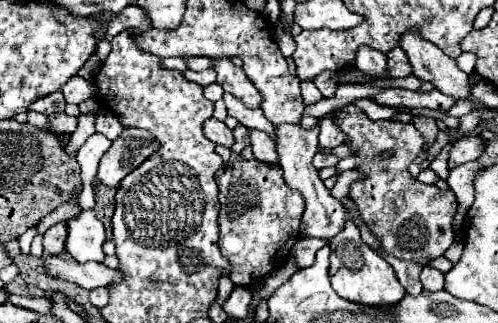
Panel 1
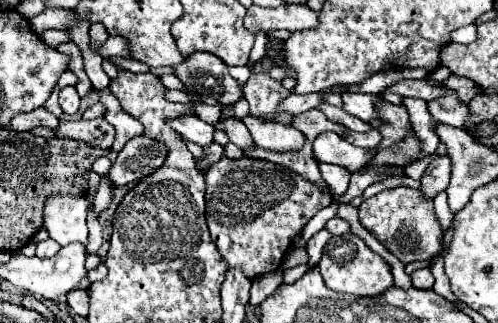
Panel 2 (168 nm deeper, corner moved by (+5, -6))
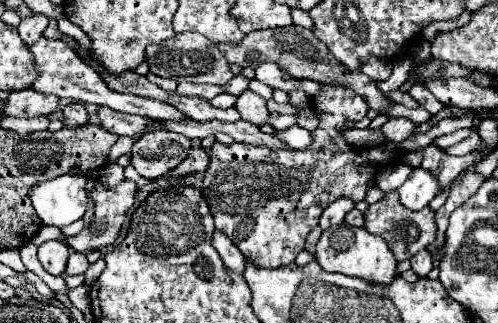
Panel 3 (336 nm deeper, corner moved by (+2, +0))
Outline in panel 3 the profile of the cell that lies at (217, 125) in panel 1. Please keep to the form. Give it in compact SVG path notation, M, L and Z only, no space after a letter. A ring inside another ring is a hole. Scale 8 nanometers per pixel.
M41 38L31 46L31 52L33 52L33 62L37 64L37 80L33 80L31 88L41 94L55 94L59 98L71 98L73 102L81 102L81 104L107 106L111 110L125 112L125 114L151 116L153 120L181 120L181 118L185 118L183 112L179 112L177 108L171 108L169 104L149 100L149 98L139 98L133 94L119 94L119 92L107 88L103 84L101 76L93 68L89 68L85 62L81 62L81 58L73 52L73 48L69 44L65 44L63 40Z

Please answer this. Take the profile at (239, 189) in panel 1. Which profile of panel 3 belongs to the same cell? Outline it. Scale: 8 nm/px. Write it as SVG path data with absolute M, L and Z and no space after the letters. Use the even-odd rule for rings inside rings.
M321 86L321 90L313 96L313 110L319 114L319 126L317 130L311 132L313 142L307 150L291 150L291 148L269 150L265 146L251 146L241 142L233 142L229 146L215 142L211 148L211 162L209 162L209 168L205 170L205 180L203 180L203 198L209 204L209 210L215 218L215 228L225 232L247 258L257 260L257 264L265 268L279 268L293 262L297 254L305 248L305 238L309 230L317 226L321 212L341 196L347 196L353 202L361 202L367 190L375 184L375 178L381 172L381 168L389 166L399 156L403 156L403 150L411 152L413 148L425 148L425 144L431 144L435 138L443 134L453 134L455 130L461 130L461 128L473 128L471 124L473 116L481 114L481 112L471 112L471 116L463 116L455 120L443 118L437 124L433 124L431 130L413 134L401 144L387 142L373 148L353 148L351 144L345 142L343 132L347 130L349 122L357 122L365 118L369 110L365 100L361 100L357 92L341 86Z

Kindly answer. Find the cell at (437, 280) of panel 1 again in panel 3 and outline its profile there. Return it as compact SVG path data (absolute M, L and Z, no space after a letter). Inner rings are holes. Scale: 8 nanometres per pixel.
M427 250L417 252L417 254L411 258L411 268L413 268L413 272L417 272L419 276L427 276L429 270L433 268L433 264L431 264L431 254L429 254Z

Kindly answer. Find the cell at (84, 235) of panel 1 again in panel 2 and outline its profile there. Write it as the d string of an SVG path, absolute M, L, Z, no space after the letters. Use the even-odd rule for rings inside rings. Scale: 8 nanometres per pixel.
M52 196L44 206L44 228L50 238L60 246L72 242L88 244L88 226L86 226L86 198L62 198Z

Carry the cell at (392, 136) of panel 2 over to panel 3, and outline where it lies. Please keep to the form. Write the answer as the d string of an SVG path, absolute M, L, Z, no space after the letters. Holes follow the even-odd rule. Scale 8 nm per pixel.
M293 24L287 28L249 32L243 36L239 44L219 44L219 50L225 54L229 64L239 64L245 68L249 66L255 70L263 62L275 62L279 68L285 68L297 80L301 78L301 80L315 80L319 84L333 84L333 86L341 84L345 88L353 88L379 114L385 114L385 108L393 106L393 102L389 102L383 96L383 92L377 90L373 78L365 76L363 72L345 72L345 68L341 68L341 64L337 64L337 60L329 56L325 44L321 44L321 40L317 40L317 36L313 36L313 32L303 26Z

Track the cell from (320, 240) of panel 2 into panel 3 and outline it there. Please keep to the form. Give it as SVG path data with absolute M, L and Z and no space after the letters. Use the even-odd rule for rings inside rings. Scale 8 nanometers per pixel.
M339 198L339 200L335 200L333 204L329 204L329 206L325 208L321 220L319 220L321 230L327 230L327 228L333 226L333 224L341 224L341 222L345 220L345 214L351 212L353 208L355 208L355 202L349 200L349 198Z

